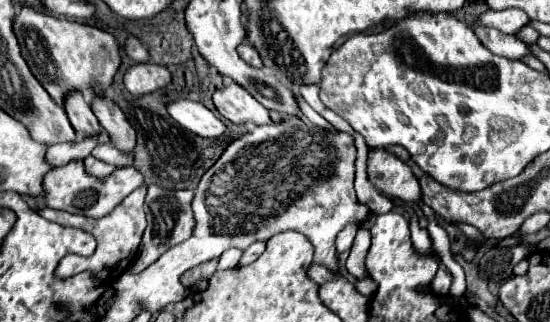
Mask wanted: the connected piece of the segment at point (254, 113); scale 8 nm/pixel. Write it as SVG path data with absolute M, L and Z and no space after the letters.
M230 83L214 93L214 105L222 117L232 123L252 121L256 125L270 125L268 111L238 83Z

